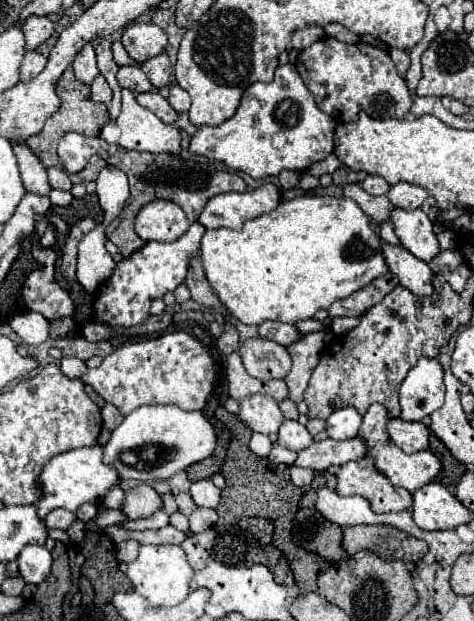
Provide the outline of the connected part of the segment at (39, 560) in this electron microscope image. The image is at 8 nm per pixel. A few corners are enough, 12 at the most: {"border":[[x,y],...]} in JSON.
{"border":[[26,545],[18,571],[26,583],[42,583],[52,565],[44,545]]}

